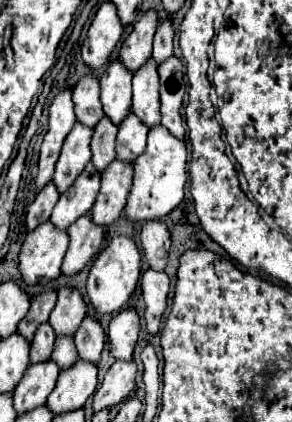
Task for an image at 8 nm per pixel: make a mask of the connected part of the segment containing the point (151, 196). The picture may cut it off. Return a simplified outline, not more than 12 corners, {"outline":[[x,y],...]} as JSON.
{"outline":[[156,124],[134,160],[134,222],[182,202],[186,144]]}

